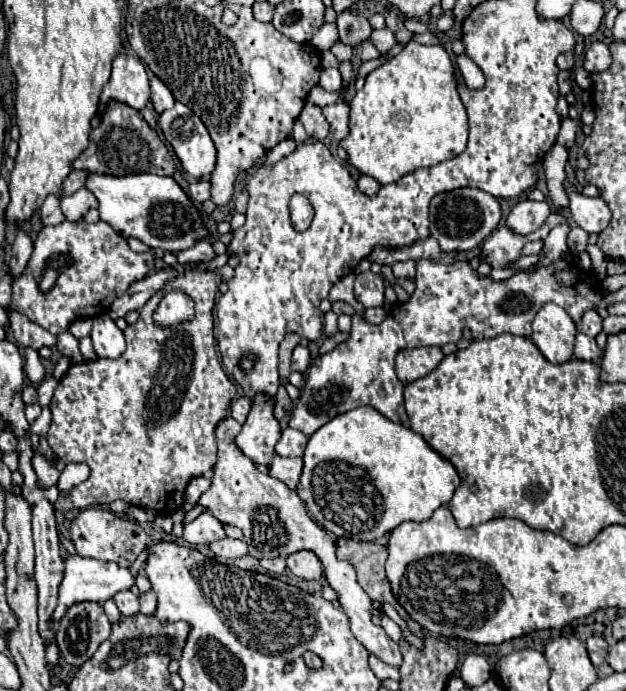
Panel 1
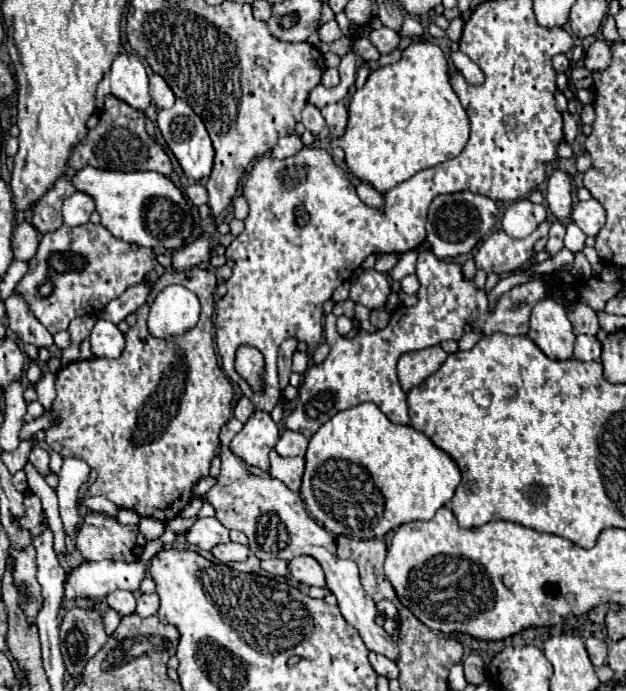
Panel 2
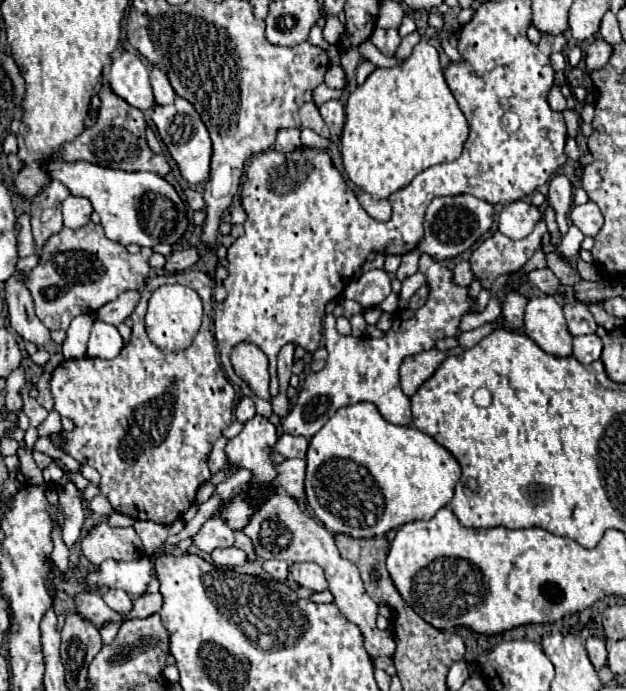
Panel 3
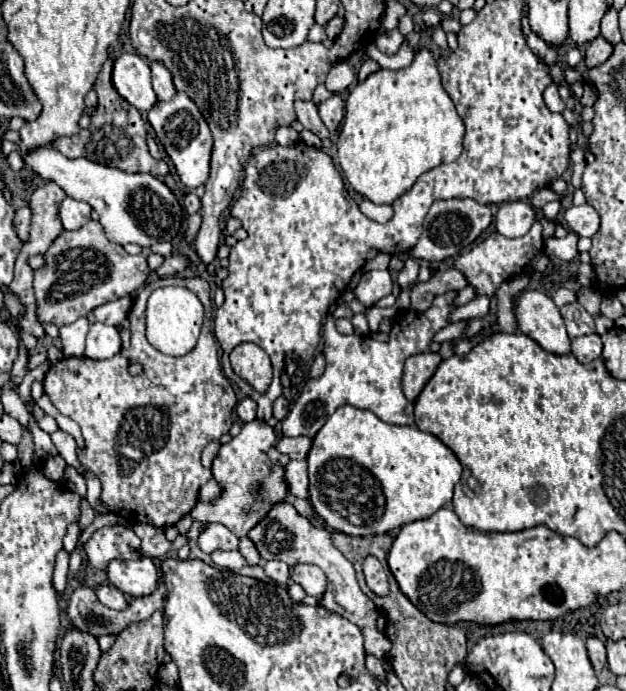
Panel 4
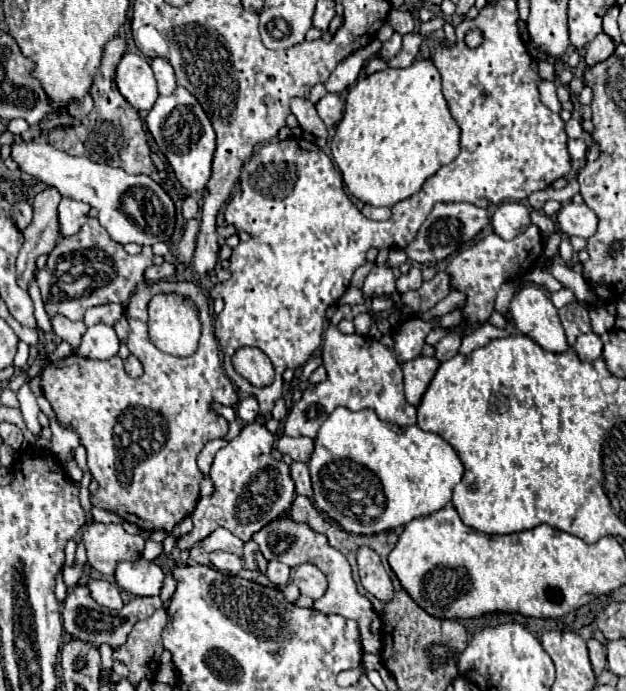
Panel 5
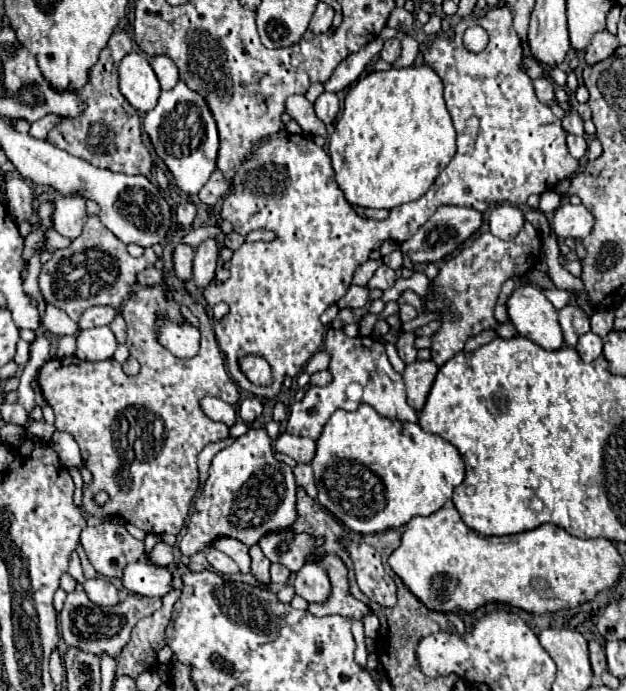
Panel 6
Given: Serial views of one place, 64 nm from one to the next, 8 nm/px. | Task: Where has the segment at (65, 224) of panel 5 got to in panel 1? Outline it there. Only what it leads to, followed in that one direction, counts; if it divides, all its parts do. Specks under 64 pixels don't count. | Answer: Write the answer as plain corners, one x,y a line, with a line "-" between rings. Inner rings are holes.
80,188
72,196
62,198
62,212
64,212
66,220
70,220
70,222
82,220
82,216
90,208
96,208
96,206
98,206
98,200
96,200
96,196
92,196
92,192
88,188

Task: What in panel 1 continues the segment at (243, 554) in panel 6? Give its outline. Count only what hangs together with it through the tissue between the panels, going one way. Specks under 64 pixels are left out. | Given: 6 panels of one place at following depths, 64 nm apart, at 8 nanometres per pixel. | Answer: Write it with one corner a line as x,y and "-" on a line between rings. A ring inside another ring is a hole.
202,512
196,520
184,524
184,534
182,538
188,542
188,544
212,544
214,540
222,540
226,536
222,524
210,514
210,512

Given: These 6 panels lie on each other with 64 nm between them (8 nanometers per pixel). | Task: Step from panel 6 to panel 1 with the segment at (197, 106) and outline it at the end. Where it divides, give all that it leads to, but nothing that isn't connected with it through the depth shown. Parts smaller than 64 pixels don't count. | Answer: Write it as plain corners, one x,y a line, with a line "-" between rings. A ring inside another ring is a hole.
176,102
174,108
170,110
164,110
160,114
160,120
158,120
166,140
172,144
178,160
182,162
184,170
188,174
192,174
194,178
202,178
202,176
208,176
214,172
214,166
216,166
216,148
214,148
214,142
204,126
204,122
182,102

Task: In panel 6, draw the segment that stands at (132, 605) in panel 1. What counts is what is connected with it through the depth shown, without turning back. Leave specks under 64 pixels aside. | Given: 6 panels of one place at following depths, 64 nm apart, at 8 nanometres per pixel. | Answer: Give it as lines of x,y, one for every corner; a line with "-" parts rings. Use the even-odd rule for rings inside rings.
106,578
86,580
84,582
84,592
98,606
116,606
118,604
118,590

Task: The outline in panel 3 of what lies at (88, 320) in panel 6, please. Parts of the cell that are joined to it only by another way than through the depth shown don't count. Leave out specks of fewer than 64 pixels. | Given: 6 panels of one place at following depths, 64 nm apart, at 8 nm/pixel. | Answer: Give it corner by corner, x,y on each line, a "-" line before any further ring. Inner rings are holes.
128,290
124,294
120,294
114,302
104,304
104,308
100,308
96,312
96,320
102,320
102,322
118,326
134,312
138,302
140,302
140,292
138,290

